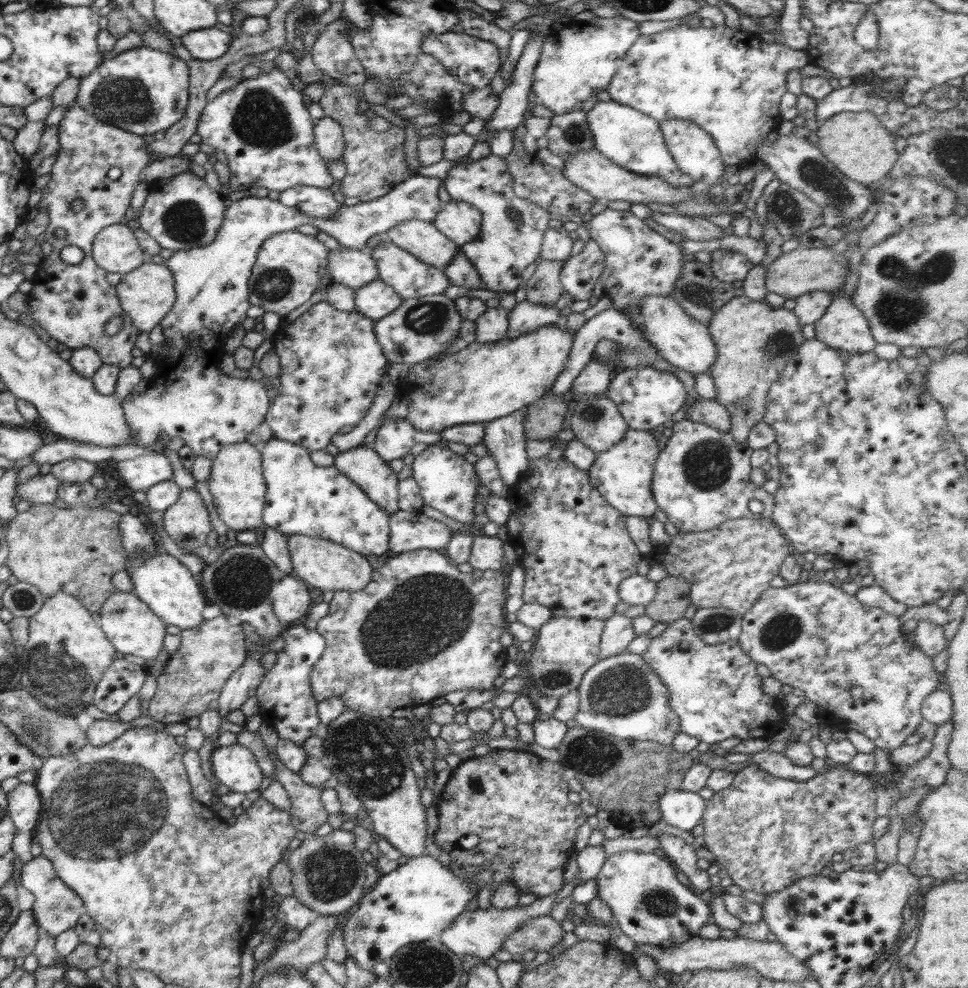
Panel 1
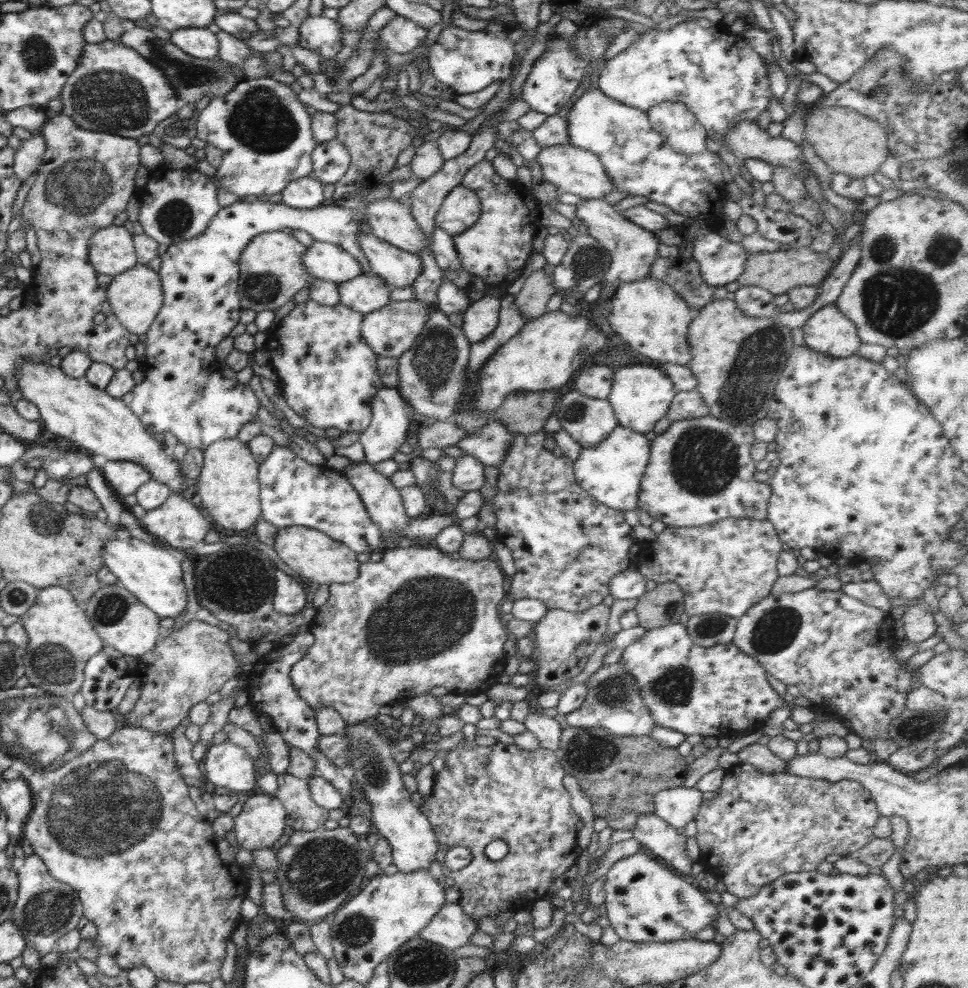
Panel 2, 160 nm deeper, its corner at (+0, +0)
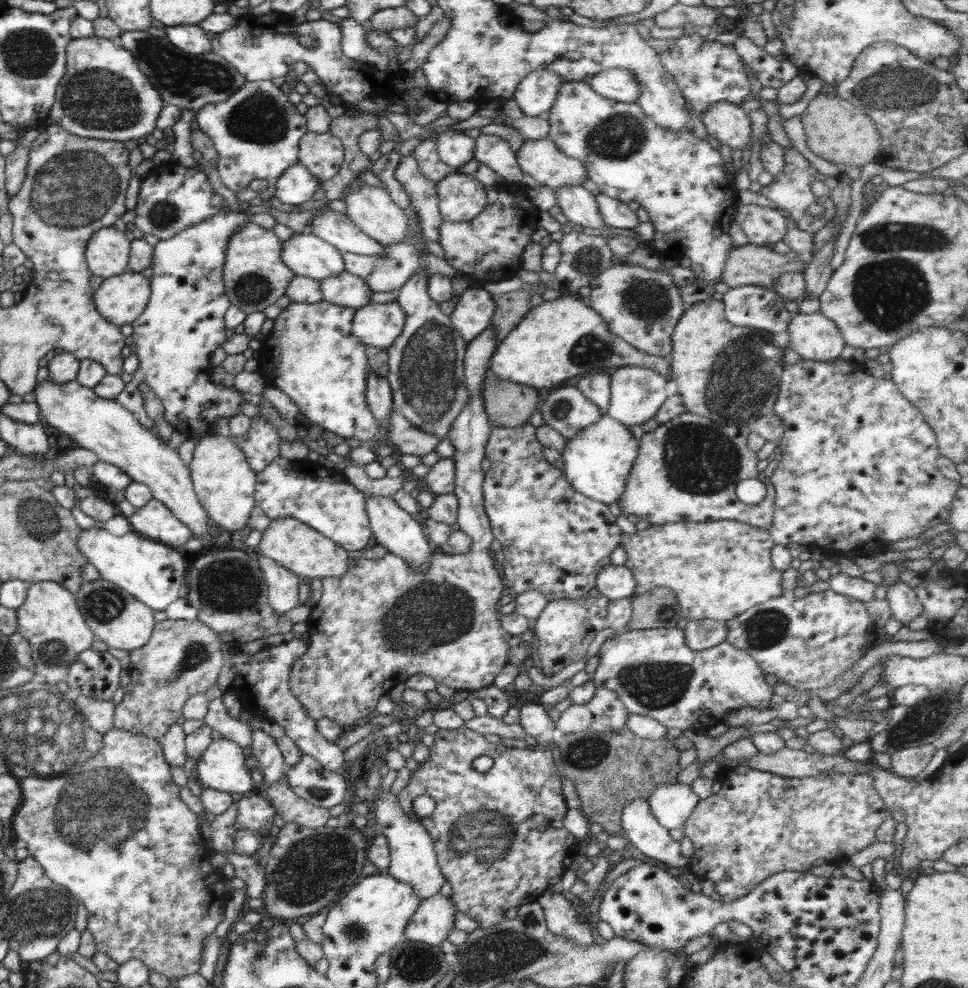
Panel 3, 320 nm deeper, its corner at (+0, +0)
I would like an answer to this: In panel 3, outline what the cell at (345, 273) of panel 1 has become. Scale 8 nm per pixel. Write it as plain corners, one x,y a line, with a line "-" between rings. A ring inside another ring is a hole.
306,231
282,241
282,263
294,274
318,281
345,270
343,253

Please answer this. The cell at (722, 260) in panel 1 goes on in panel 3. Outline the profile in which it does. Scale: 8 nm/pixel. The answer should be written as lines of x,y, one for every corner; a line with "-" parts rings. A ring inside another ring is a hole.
587,81
561,84
552,110
545,117
550,122
548,138
556,143
560,152
584,164
588,178
600,192
620,202
635,200
648,211
654,227
652,250
656,255
688,258
692,263
690,268
700,280
705,280
712,288
721,282
721,272
732,248
728,227
734,222
740,204
736,198
735,181
728,177
728,169
718,149
696,137
692,131
669,131
660,127
646,116
637,102
618,102
600,96

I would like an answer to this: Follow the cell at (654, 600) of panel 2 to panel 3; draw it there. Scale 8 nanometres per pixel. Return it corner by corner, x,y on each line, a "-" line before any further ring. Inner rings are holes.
655,587
642,595
632,597
632,616
626,630
676,627
683,618
681,603
667,587

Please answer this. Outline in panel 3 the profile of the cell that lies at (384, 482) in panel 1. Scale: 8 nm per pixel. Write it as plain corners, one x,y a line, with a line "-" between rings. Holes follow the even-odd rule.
368,495
368,497
365,497
365,504
366,514
370,522
370,531
372,531
377,544
384,546
388,552
403,558
405,563
412,568
427,566
431,562
431,556
435,552
430,548
426,536
422,532
421,524
409,512
398,507
396,501
390,496
374,497
374,495

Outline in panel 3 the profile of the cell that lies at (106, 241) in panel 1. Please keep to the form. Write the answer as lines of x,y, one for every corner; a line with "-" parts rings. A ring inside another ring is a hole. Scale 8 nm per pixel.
114,227
93,232
85,246
85,260
91,274
106,279
126,272
130,245
126,234

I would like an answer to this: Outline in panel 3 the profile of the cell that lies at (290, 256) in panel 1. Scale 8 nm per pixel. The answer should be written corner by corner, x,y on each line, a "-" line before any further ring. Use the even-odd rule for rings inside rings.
246,223
232,236
229,236
226,262
222,269
225,293
232,305
241,308
246,314
263,312
285,294
287,284
296,276
282,263
282,240
272,232
256,223

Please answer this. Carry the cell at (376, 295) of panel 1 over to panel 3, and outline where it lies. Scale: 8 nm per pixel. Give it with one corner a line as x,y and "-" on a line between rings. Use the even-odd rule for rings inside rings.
346,270
323,278
319,283
324,301
353,309
370,303
370,294
374,292
362,278

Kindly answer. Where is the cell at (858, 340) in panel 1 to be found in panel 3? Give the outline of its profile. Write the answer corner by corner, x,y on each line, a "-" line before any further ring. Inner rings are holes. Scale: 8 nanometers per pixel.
820,312
796,313
789,320
787,332
788,346
804,360
834,360
846,346
836,323

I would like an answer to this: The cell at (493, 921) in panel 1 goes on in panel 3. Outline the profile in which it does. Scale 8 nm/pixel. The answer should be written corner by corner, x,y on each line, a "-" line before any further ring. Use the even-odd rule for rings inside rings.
440,893
425,898
404,929
406,940
439,947
446,941
450,929
455,928
455,908
453,901

